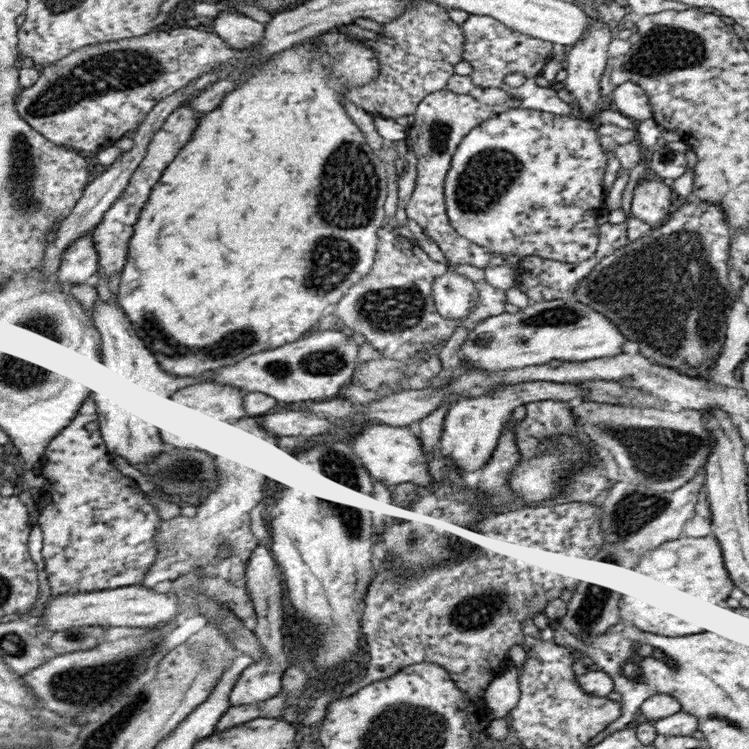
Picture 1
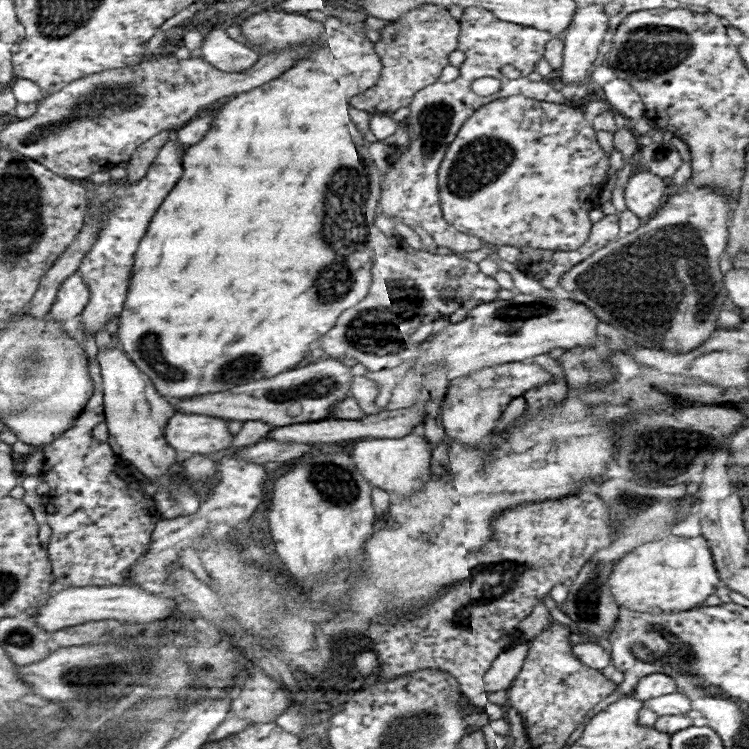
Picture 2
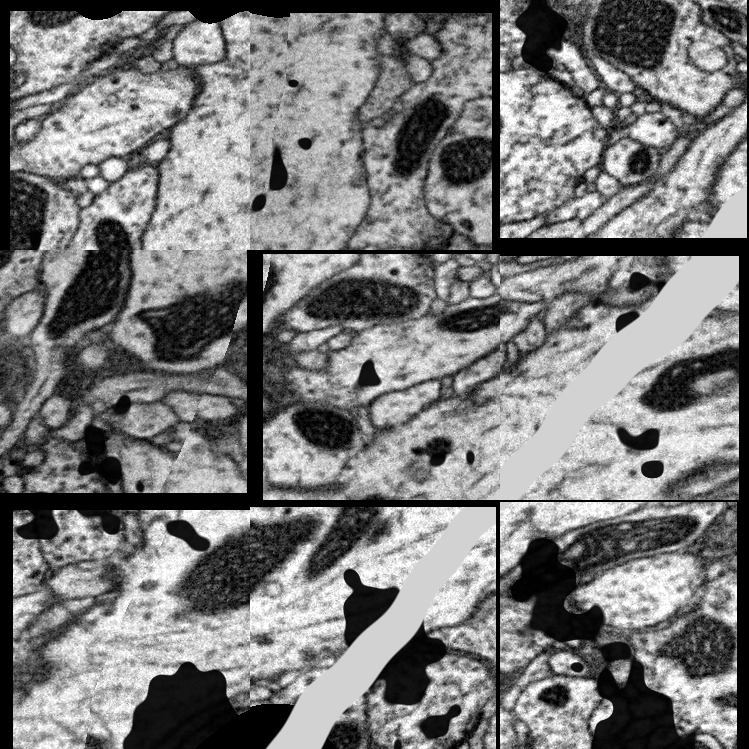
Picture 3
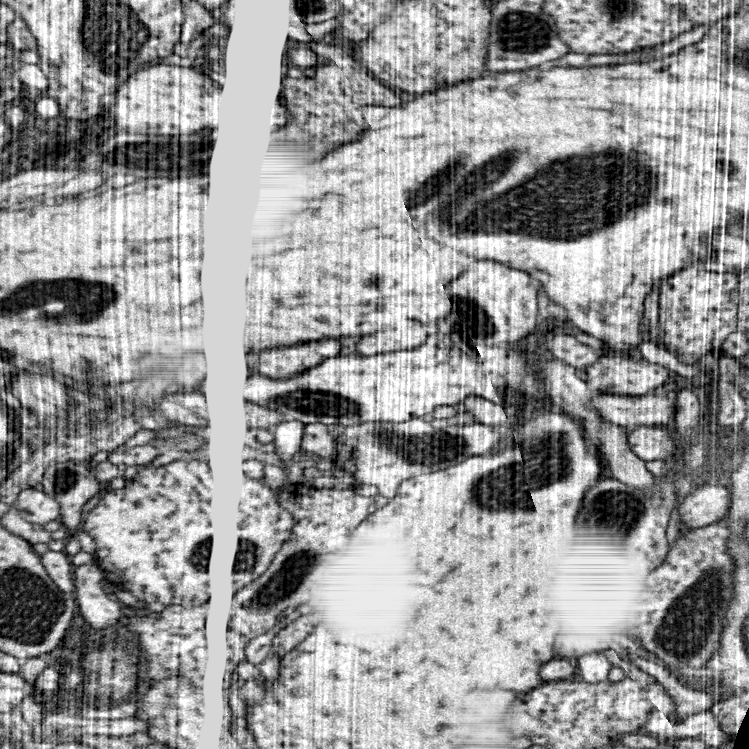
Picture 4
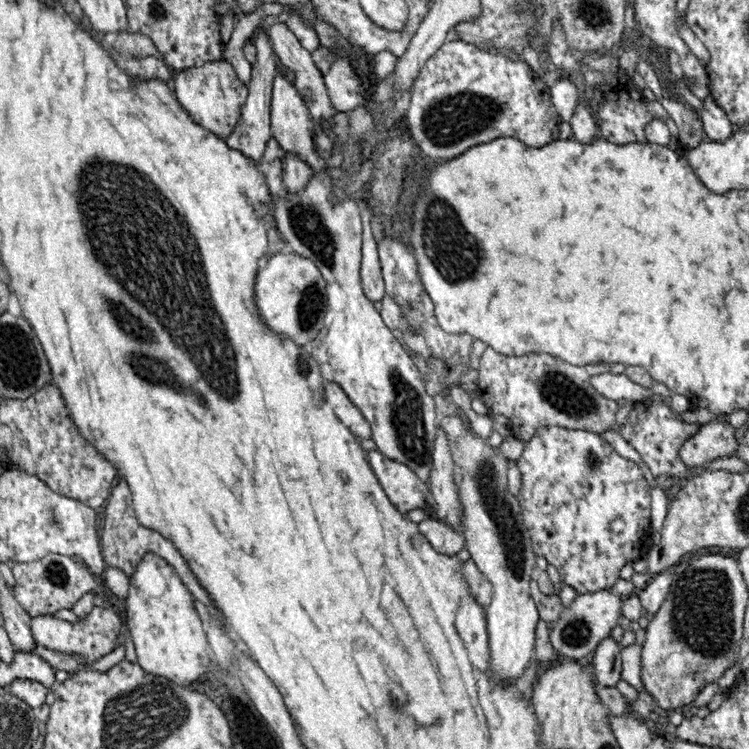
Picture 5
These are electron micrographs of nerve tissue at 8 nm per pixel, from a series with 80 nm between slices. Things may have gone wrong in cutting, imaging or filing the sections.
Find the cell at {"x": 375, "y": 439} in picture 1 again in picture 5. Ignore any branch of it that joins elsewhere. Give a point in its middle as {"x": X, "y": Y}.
{"x": 345, "y": 411}

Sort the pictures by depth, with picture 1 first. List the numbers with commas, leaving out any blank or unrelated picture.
1, 2, 3, 4, 5

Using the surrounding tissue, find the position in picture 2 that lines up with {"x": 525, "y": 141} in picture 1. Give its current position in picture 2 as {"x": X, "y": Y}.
{"x": 520, "y": 132}

